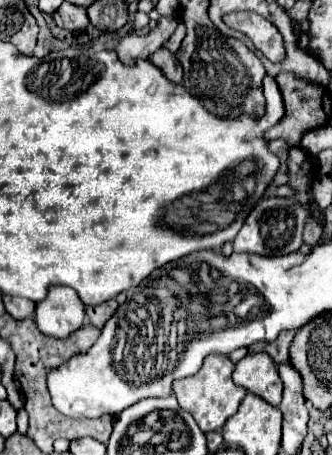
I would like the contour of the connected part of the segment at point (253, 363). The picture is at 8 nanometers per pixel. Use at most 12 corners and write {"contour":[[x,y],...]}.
{"contour":[[248,353],[236,385],[278,405],[282,381],[268,353]]}

